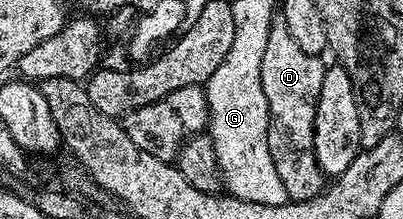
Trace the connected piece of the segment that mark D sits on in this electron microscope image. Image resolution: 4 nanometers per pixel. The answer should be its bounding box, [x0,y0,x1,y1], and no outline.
[261,21,327,200]

